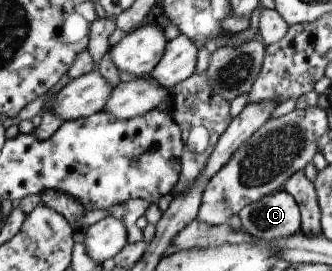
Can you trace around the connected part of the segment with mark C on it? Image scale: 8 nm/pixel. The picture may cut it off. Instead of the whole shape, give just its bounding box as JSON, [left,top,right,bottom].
[237,189,300,240]

